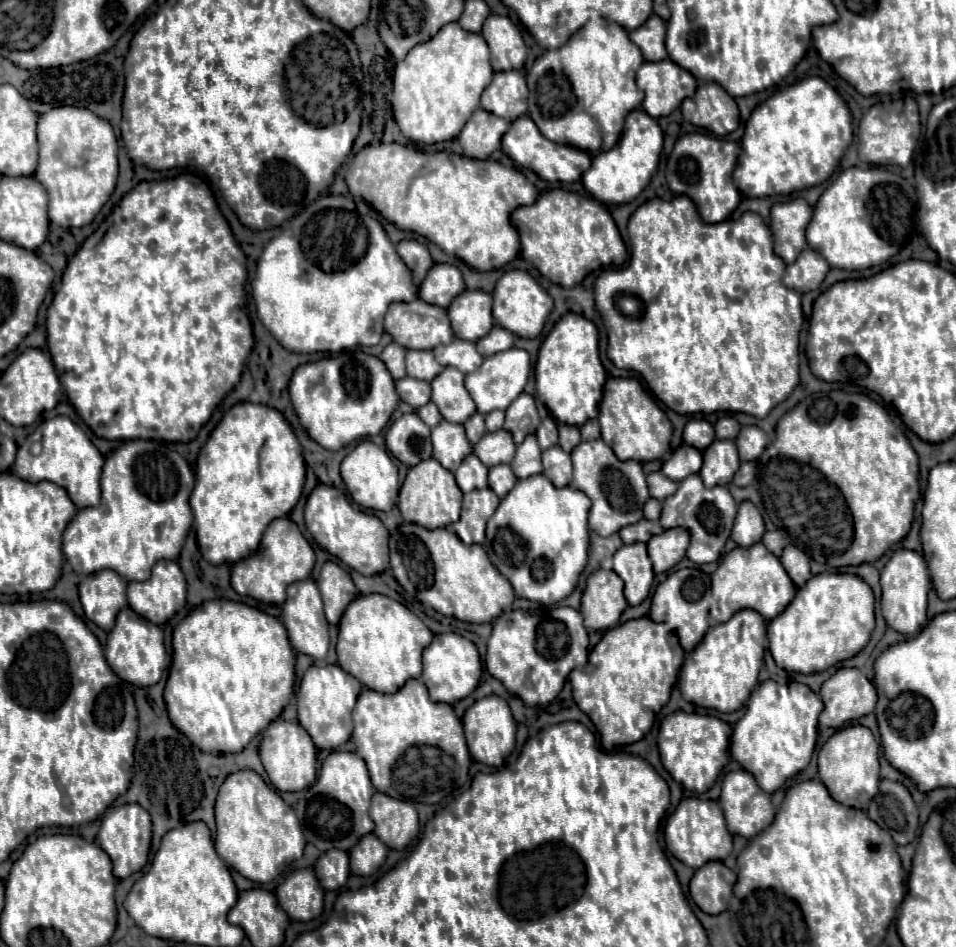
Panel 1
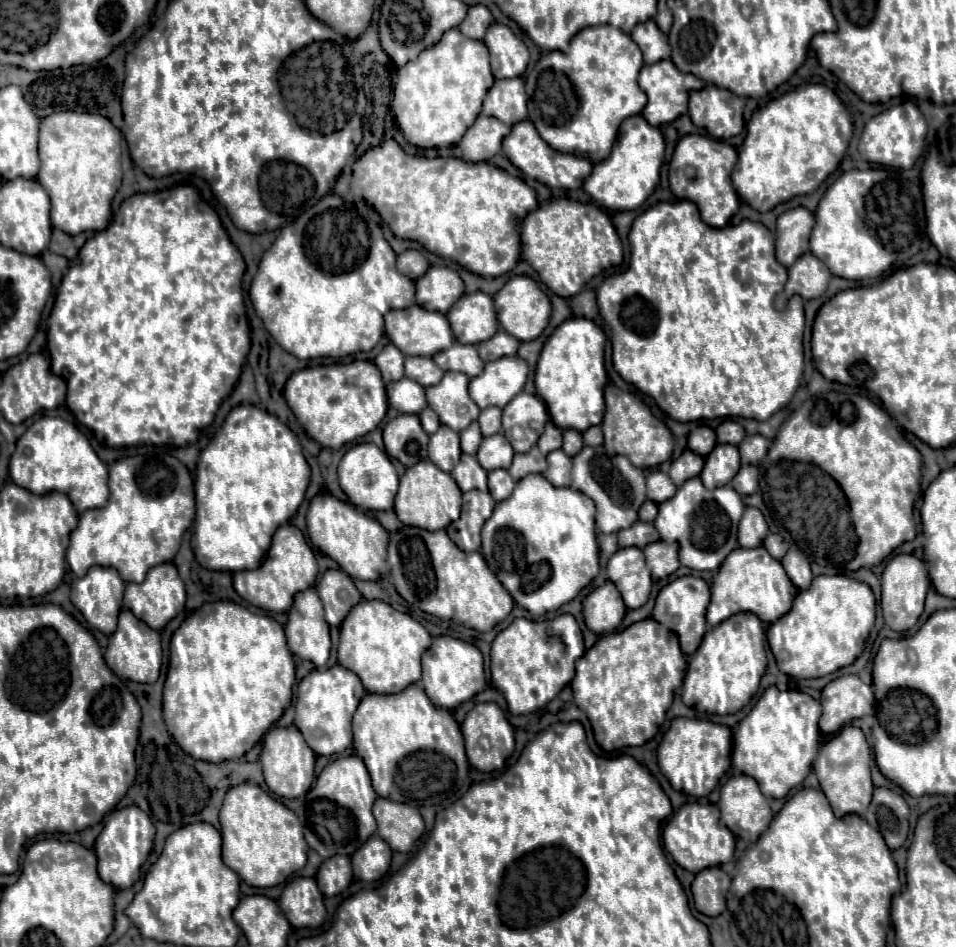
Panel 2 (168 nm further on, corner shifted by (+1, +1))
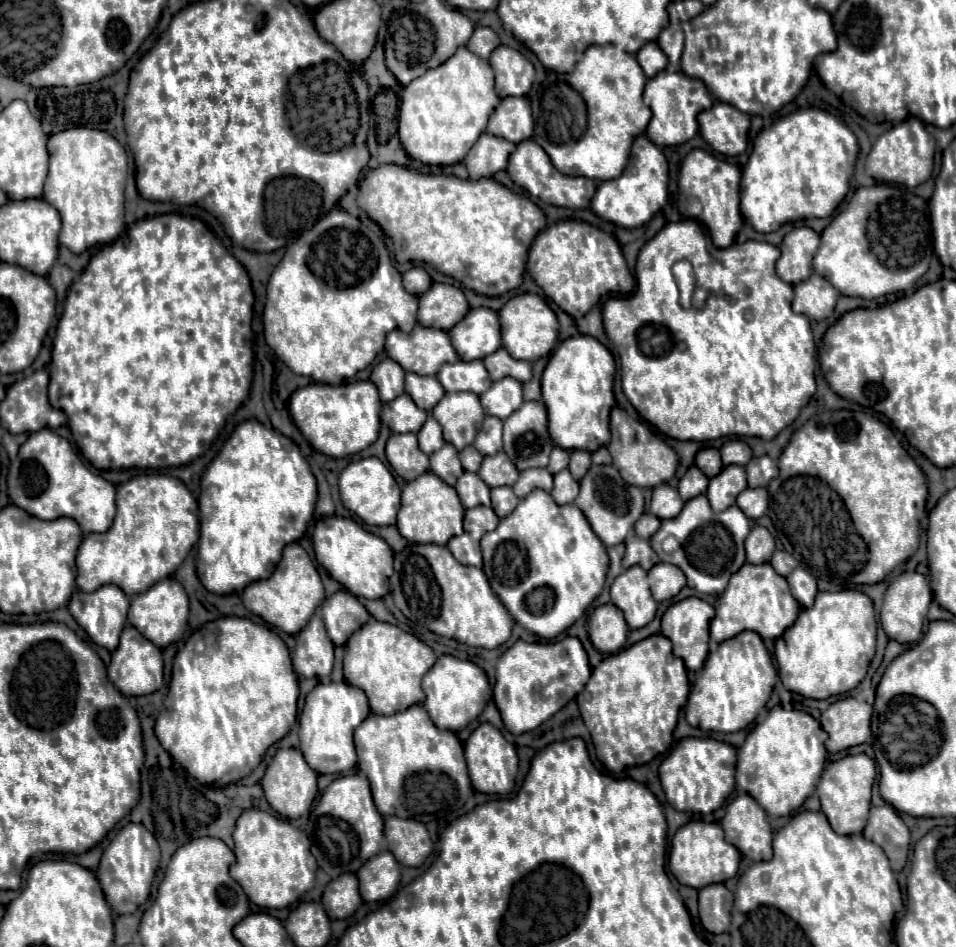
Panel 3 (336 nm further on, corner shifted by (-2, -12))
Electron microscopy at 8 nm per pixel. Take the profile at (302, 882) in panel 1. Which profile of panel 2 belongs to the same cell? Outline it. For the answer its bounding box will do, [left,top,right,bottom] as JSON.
[279,878,325,928]

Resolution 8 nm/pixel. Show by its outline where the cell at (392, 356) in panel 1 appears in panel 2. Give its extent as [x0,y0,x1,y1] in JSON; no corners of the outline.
[375,344,405,382]

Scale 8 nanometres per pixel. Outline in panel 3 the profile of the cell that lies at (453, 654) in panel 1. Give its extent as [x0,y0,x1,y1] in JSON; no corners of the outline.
[422,655,490,733]

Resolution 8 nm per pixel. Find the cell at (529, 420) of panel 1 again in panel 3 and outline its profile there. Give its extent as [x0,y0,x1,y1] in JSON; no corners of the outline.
[504,401,554,471]

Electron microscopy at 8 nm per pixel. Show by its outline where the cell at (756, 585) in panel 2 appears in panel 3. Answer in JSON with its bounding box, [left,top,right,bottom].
[710,563,800,643]

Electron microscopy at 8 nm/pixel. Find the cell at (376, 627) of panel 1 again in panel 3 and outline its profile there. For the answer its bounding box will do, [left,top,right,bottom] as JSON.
[344,619,436,715]

